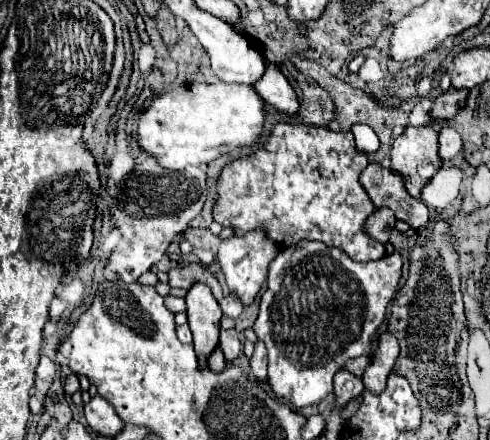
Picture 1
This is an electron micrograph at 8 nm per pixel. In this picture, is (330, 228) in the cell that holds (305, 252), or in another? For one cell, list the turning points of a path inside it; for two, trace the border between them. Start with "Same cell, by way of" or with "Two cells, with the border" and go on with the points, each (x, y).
Two cells, with the border (280, 249), (287, 249), (288, 247), (298, 245), (302, 241), (317, 241), (323, 242), (324, 245), (330, 247), (340, 248), (354, 261)

